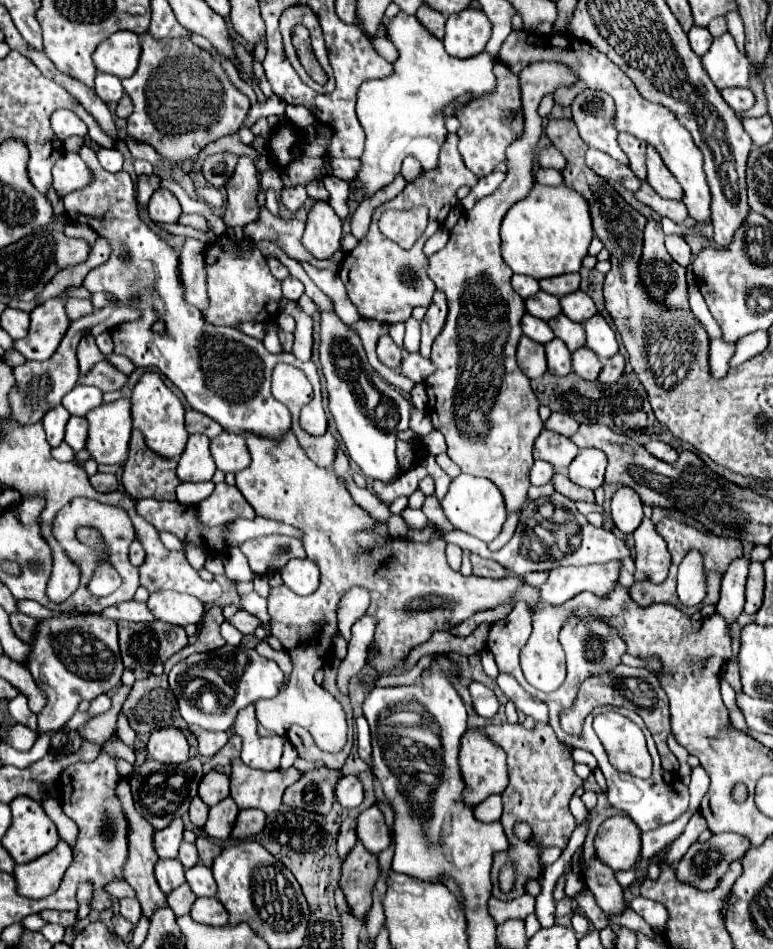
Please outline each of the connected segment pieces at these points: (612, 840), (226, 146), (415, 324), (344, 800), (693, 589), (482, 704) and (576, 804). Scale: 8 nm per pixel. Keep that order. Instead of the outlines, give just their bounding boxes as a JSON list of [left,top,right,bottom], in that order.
[[594,816,642,870],[190,134,259,174],[404,318,420,352],[336,776,364,808],[678,552,705,606],[470,682,498,718],[569,796,589,825]]

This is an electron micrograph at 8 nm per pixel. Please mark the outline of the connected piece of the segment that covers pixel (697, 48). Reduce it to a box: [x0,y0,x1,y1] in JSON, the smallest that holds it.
[688,26,712,56]

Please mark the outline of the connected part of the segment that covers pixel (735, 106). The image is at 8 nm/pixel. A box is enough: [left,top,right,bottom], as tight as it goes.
[722,88,754,114]

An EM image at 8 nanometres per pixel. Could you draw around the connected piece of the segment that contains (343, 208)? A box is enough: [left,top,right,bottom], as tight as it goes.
[322,176,348,220]

